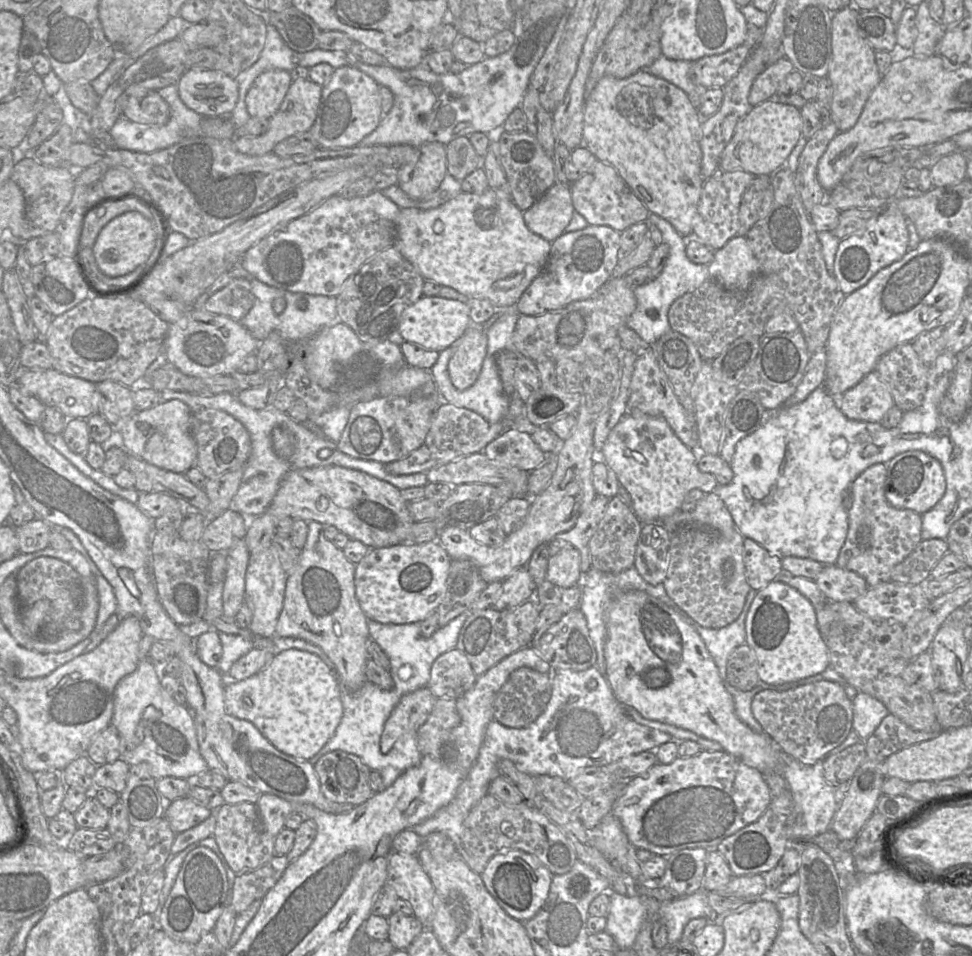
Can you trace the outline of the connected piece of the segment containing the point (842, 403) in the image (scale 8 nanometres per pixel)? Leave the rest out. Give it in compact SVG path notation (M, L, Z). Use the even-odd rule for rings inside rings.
M873 371L837 399L837 406L850 420L880 423L895 405L887 385Z

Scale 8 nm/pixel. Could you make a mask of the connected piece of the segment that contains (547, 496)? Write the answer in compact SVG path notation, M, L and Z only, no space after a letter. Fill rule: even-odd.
M582 396L582 404L576 413L576 425L571 436L563 441L556 455L556 468L548 487L539 495L530 499L531 505L524 524L515 532L507 535L502 545L490 547L474 540L467 529L447 527L438 537L438 543L444 548L452 560L470 560L478 568L481 578L489 585L496 581L503 581L515 570L525 567L534 550L542 543L549 543L557 534L568 531L574 527L578 517L589 507L597 493L592 483L592 467L597 459L593 445L593 433L596 415L590 413Z

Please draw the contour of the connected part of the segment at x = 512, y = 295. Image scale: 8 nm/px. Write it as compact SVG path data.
M489 187L481 194L461 192L451 200L434 209L401 208L397 218L397 238L394 245L399 249L401 254L419 270L425 280L435 281L440 286L451 287L467 298L485 298L496 307L509 307L518 302L525 289L545 267L551 249L551 242L528 229L524 222L523 212L516 206L513 200L503 192L496 191Z

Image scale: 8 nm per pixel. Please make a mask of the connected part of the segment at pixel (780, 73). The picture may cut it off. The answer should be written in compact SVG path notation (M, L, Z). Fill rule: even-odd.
M786 57L780 58L769 65L754 80L749 93L748 101L752 107L773 98L780 83L792 71L793 63Z

